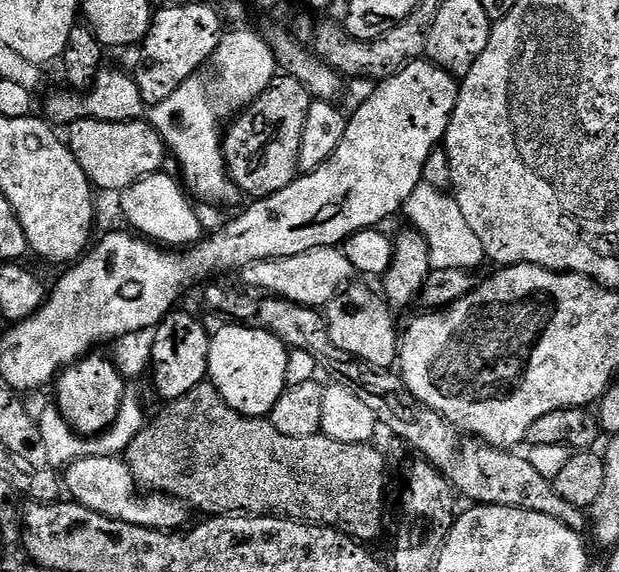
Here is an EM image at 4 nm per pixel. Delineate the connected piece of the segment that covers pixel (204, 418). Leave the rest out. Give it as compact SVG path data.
M204 380L196 387L192 387L192 391L188 391L188 395L163 404L161 407L163 409L155 417L149 418L147 425L140 431L140 435L136 435L136 439L132 439L132 443L124 454L125 463L132 471L134 482L143 490L151 493L167 493L169 497L175 497L183 501L185 505L189 505L191 510L198 512L199 509L200 512L206 513L202 515L285 517L288 521L304 521L308 525L326 525L329 529L338 529L353 537L355 541L363 543L371 543L370 541L376 540L381 535L382 528L386 525L386 457L380 450L373 449L375 447L373 444L340 443L336 439L327 437L321 431L312 434L311 437L280 435L280 431L276 431L276 427L269 419L245 417L232 411L232 407L228 407L224 403L220 391L216 391L216 387L210 384L209 380Z

